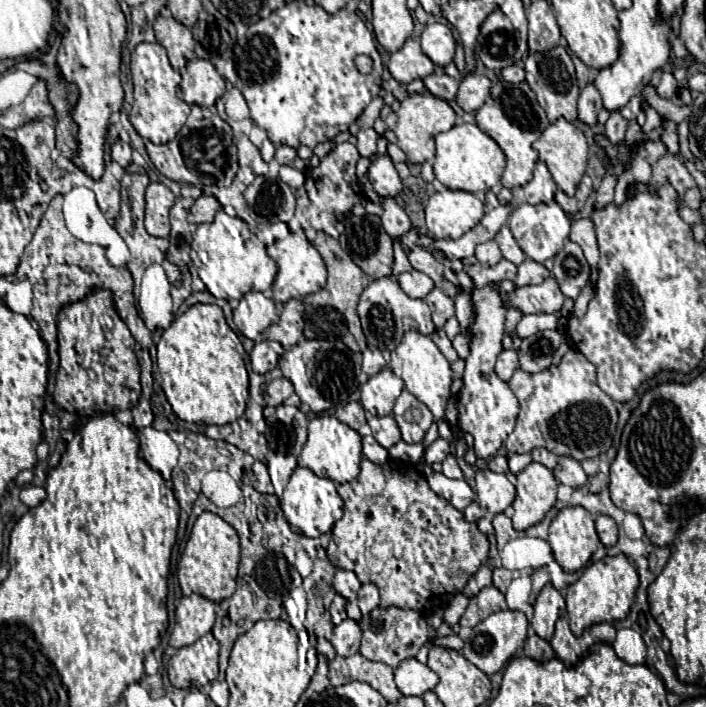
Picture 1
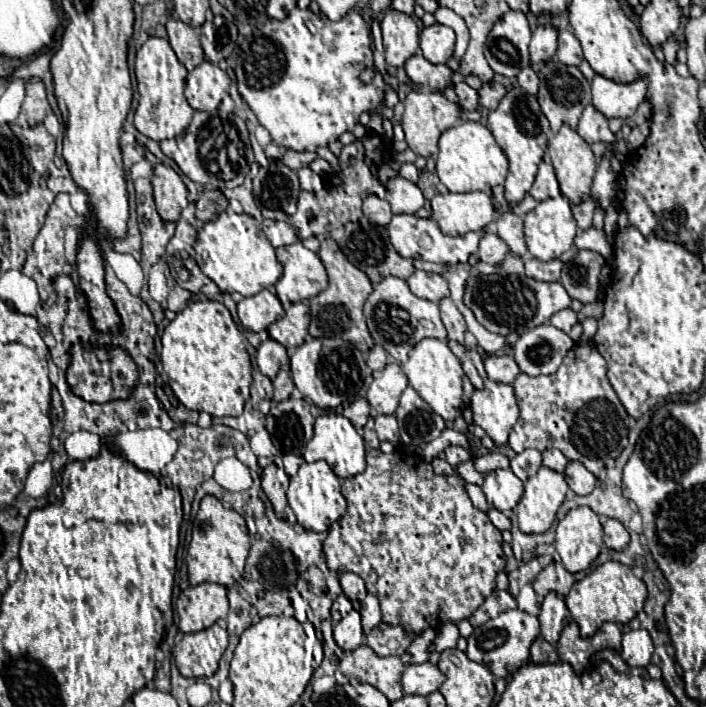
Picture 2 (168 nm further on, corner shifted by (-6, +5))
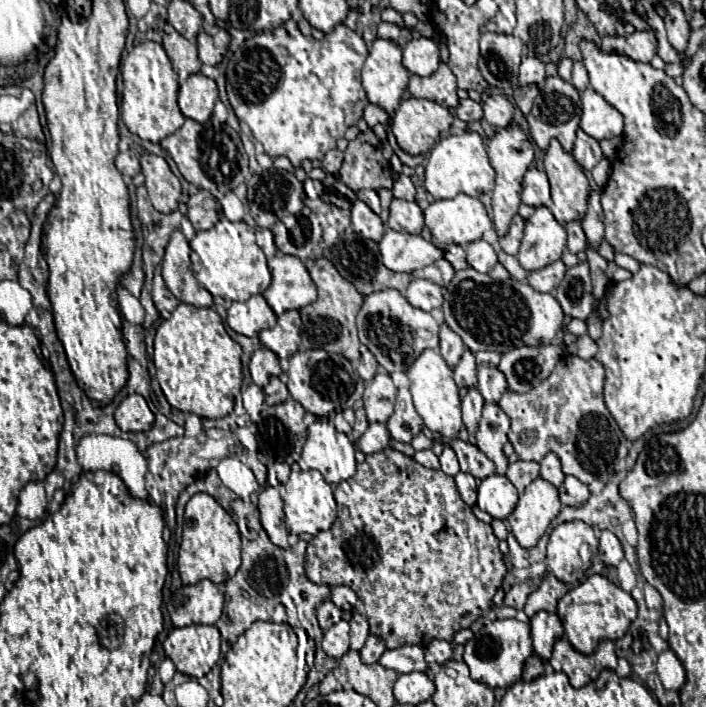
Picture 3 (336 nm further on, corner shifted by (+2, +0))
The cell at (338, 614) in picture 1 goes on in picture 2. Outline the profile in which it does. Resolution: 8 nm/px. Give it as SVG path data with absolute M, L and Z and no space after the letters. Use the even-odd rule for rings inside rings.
M339 595L331 608L332 621L339 622L353 609L351 601L344 595Z

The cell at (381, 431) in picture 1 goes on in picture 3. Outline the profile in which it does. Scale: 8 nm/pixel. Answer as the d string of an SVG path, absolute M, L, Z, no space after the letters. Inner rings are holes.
M370 423L368 429L364 431L364 435L354 441L356 449L370 455L370 453L380 453L390 445L390 433L386 429L384 423Z

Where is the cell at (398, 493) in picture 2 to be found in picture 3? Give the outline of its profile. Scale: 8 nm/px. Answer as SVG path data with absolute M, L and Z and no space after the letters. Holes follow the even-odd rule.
M384 449L380 453L374 455L366 455L366 461L358 465L356 475L338 483L334 489L334 499L338 503L338 519L334 521L334 525L328 531L320 531L312 537L312 541L308 543L306 549L306 577L316 583L316 585L328 585L328 587L336 587L336 585L346 585L350 587L356 595L356 611L360 615L364 615L370 623L370 633L378 635L380 639L384 639L388 649L398 649L402 645L414 643L424 647L428 641L432 639L444 639L444 641L452 641L454 633L460 629L468 629L478 617L486 615L486 611L490 611L492 607L492 597L496 593L496 589L502 585L504 577L506 577L506 565L502 559L502 553L498 549L498 539L492 531L490 525L478 521L472 513L472 509L460 499L460 493L456 489L454 477L446 475L442 469L426 469L422 467L418 461L414 461L412 457L406 457L400 451L394 449Z

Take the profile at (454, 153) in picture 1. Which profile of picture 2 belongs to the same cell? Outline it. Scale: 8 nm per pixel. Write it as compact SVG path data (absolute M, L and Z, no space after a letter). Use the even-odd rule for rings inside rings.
M462 122L454 128L448 128L442 132L438 146L440 154L436 160L436 174L450 192L490 192L494 186L504 184L508 174L508 158L484 124Z

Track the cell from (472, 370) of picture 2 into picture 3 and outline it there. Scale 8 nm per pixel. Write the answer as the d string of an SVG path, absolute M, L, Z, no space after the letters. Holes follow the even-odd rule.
M470 389L462 399L462 421L464 421L464 427L468 431L470 443L476 443L476 429L478 429L482 405L484 405L484 399L476 389Z

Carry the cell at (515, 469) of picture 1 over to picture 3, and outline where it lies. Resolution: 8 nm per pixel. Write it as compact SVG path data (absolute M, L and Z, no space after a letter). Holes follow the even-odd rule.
M516 461L516 463L510 463L510 467L506 471L506 477L514 483L514 487L518 491L524 491L534 479L540 477L540 465L534 463L534 461Z

